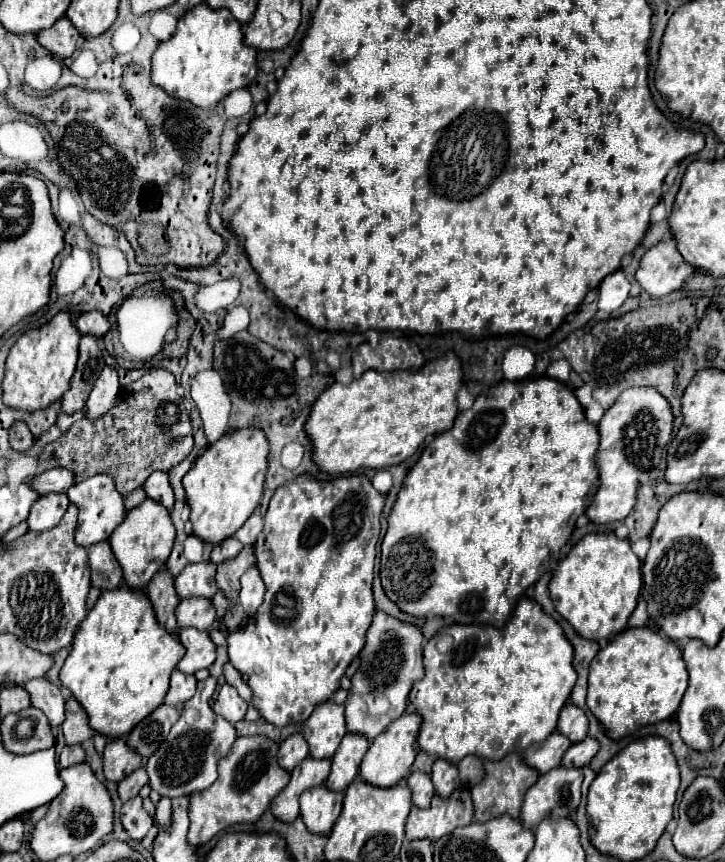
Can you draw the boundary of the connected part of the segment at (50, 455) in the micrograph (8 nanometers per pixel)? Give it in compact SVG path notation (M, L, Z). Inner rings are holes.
M151 369L139 381L121 389L123 399L101 419L81 419L73 423L61 439L49 443L38 458L37 473L53 467L73 471L75 483L91 475L107 473L115 479L121 495L141 487L153 471L169 471L181 463L193 449L191 421L177 395L177 383L167 369Z

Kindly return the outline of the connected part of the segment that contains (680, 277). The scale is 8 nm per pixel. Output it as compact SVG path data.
M665 239L643 255L635 279L643 293L659 299L677 291L693 273L695 269L689 267L677 251L675 239Z

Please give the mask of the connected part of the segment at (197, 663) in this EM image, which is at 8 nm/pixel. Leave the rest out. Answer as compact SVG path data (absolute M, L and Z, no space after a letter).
M193 627L179 633L179 643L185 647L185 655L177 663L177 669L193 675L199 669L207 669L215 661L215 643L209 639L207 631L197 631Z

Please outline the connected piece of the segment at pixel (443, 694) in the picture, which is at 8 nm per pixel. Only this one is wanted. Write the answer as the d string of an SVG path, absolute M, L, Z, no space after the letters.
M527 597L519 599L513 617L501 629L493 625L445 625L427 641L423 649L425 677L409 693L409 701L421 717L417 749L431 757L459 763L467 755L499 761L507 753L541 743L555 731L559 711L571 695L575 683L571 661L573 647L567 643L559 623Z

